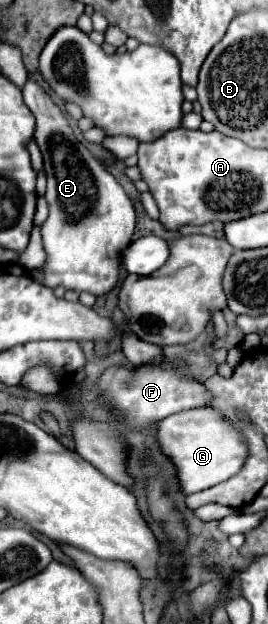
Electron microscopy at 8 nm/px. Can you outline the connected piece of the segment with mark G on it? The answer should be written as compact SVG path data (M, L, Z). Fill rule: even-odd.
M211 406L183 410L161 420L159 444L177 466L181 490L185 496L225 482L227 478L235 476L247 460L247 442L243 440L241 430L237 430Z

